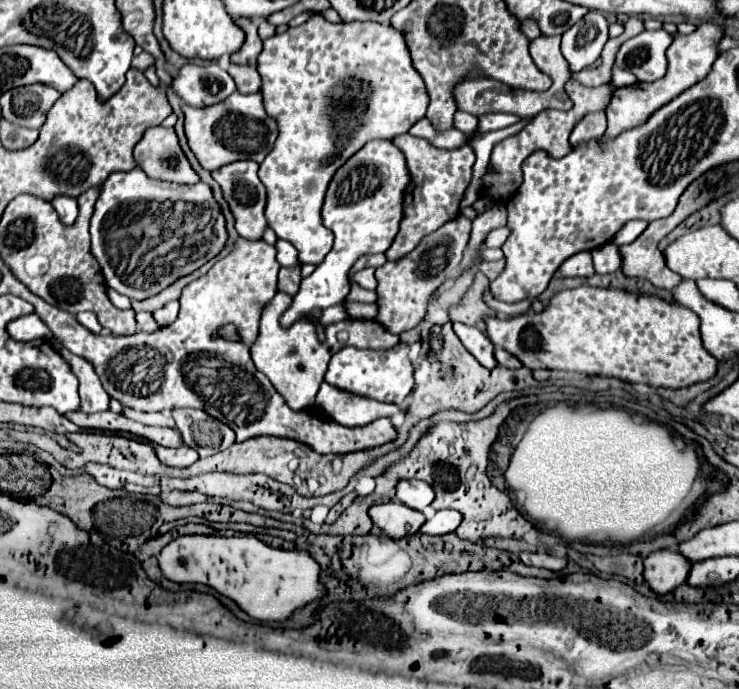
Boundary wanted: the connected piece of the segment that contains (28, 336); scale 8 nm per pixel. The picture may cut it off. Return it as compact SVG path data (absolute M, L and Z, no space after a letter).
M37 314L21 316L21 318L13 320L7 328L15 340L23 340L23 342L29 342L35 338L51 338L49 328L41 322L41 318Z

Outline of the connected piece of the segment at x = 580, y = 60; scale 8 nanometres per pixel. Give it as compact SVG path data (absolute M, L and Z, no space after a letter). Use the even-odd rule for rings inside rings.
M587 12L573 28L563 34L561 52L577 72L593 64L607 42L607 20L601 12Z

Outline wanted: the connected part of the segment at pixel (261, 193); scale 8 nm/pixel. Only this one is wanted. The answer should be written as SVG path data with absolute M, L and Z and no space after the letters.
M239 160L233 164L227 164L225 168L219 168L217 172L213 172L213 178L221 184L225 200L229 202L233 216L235 216L235 228L237 232L247 238L247 240L261 240L263 232L267 228L267 220L265 220L265 186L261 184L259 176L257 176L259 164L253 160Z

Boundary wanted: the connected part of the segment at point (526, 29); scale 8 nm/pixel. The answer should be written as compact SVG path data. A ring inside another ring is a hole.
M527 18L527 20L521 22L521 30L523 30L523 34L525 34L529 40L535 40L535 38L543 36L543 32L541 32L539 26L537 26L537 22L531 20L531 18Z

